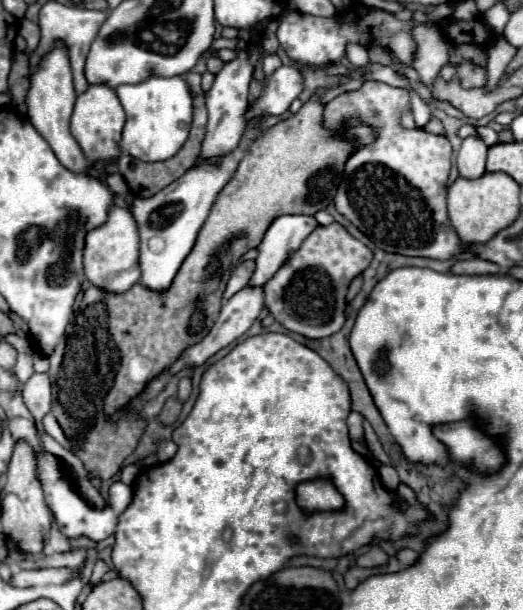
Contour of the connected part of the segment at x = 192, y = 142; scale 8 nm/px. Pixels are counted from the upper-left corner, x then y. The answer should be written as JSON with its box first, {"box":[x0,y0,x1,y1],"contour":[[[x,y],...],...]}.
{"box":[118,96,206,198],"contour":[[[194,96],[194,122],[192,122],[192,128],[190,128],[190,136],[186,140],[186,144],[178,150],[176,156],[172,156],[170,160],[164,160],[164,162],[142,162],[142,160],[136,160],[132,158],[130,154],[122,154],[120,160],[118,160],[118,172],[124,176],[128,188],[132,190],[134,196],[140,196],[140,198],[150,198],[154,196],[156,192],[160,192],[164,186],[172,184],[176,178],[180,178],[182,174],[186,174],[194,162],[196,162],[196,156],[200,152],[200,144],[204,140],[204,134],[206,134],[206,104],[204,104],[204,96]]]}

